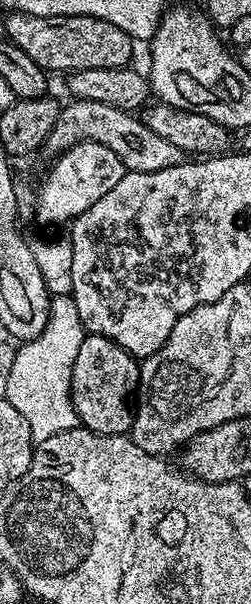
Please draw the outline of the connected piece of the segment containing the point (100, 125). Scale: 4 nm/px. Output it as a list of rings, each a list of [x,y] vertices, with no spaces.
[[[72,99],[70,103],[65,104],[59,116],[55,120],[55,125],[51,128],[51,132],[43,144],[42,151],[50,158],[56,158],[60,154],[65,154],[71,147],[77,146],[81,142],[99,142],[104,147],[110,148],[116,153],[121,163],[124,164],[126,171],[151,172],[159,171],[161,168],[173,167],[177,163],[185,160],[182,150],[175,147],[175,144],[168,143],[167,140],[161,139],[160,135],[156,135],[151,130],[149,124],[141,117],[137,118],[132,111],[119,109],[111,104],[99,102],[97,100]]]

